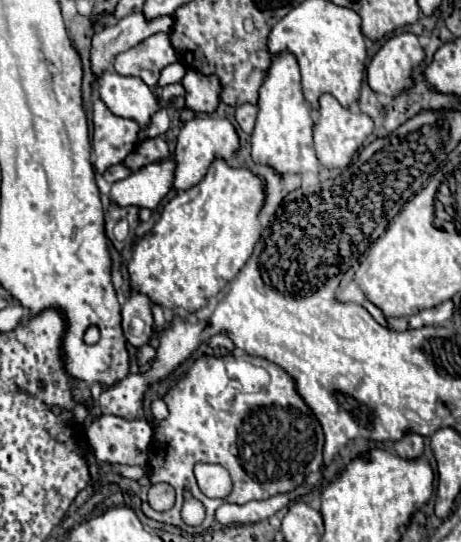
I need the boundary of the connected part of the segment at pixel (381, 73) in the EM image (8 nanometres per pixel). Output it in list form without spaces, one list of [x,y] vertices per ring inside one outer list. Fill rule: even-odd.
[[[402,33],[390,37],[368,65],[368,85],[374,93],[386,97],[398,97],[402,91],[414,85],[412,71],[424,61],[424,49],[418,45],[418,37]]]

